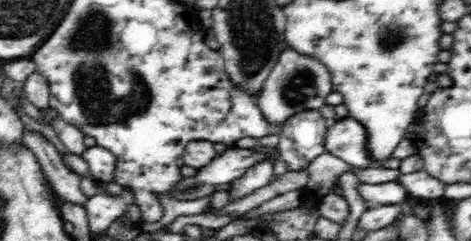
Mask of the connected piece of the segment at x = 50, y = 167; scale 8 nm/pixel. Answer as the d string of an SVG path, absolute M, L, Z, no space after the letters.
M26 126L23 127L23 143L37 158L53 193L83 207L89 197L80 189L81 175L64 166L56 147L42 133Z

